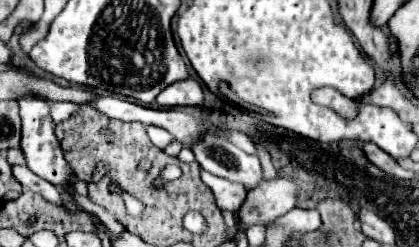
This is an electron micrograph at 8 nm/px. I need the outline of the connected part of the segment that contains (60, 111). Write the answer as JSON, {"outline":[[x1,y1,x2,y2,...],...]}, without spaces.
{"outline":[[52,103,50,105,50,115,54,119,54,123,60,123,64,119,68,119,70,115,74,115,82,105,76,105,76,103]]}

